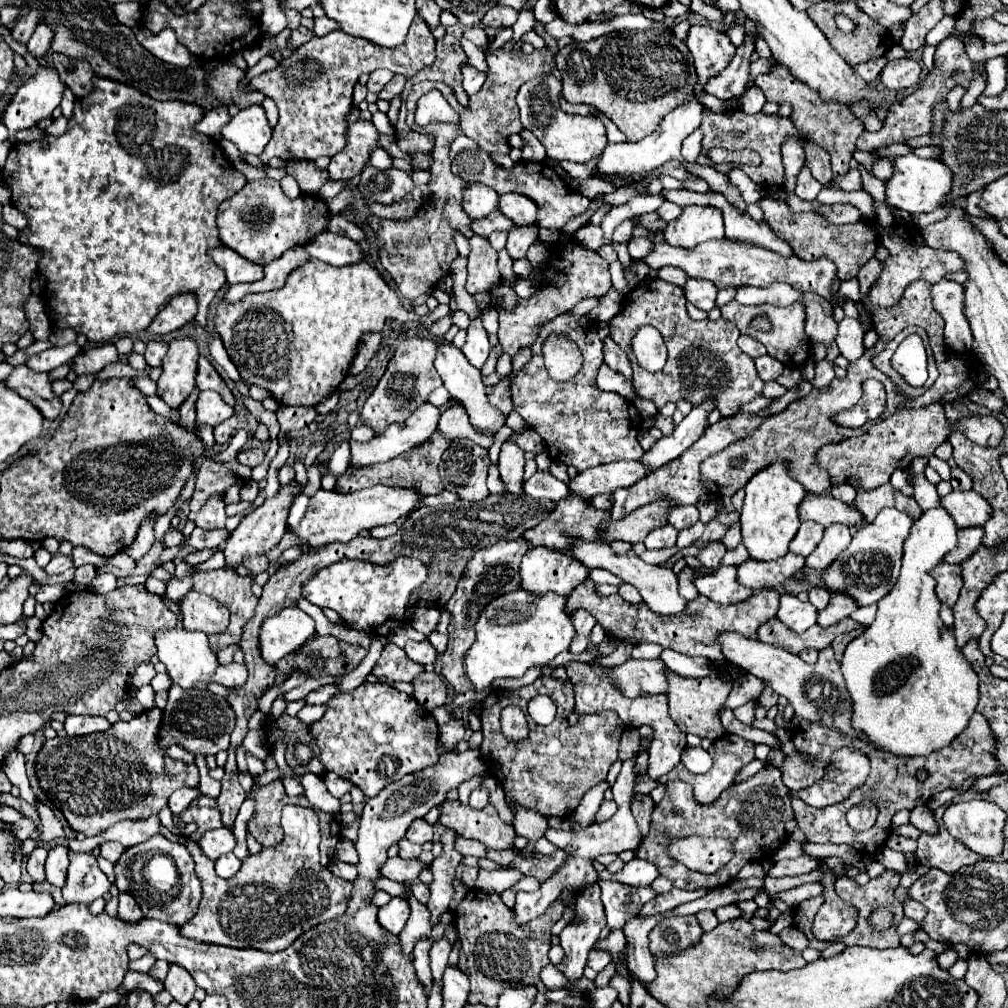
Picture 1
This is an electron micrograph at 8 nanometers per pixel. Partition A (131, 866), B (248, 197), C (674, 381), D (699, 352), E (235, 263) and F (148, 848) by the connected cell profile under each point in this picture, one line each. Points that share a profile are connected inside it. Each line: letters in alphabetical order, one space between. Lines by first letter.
A F
B
C D
E

